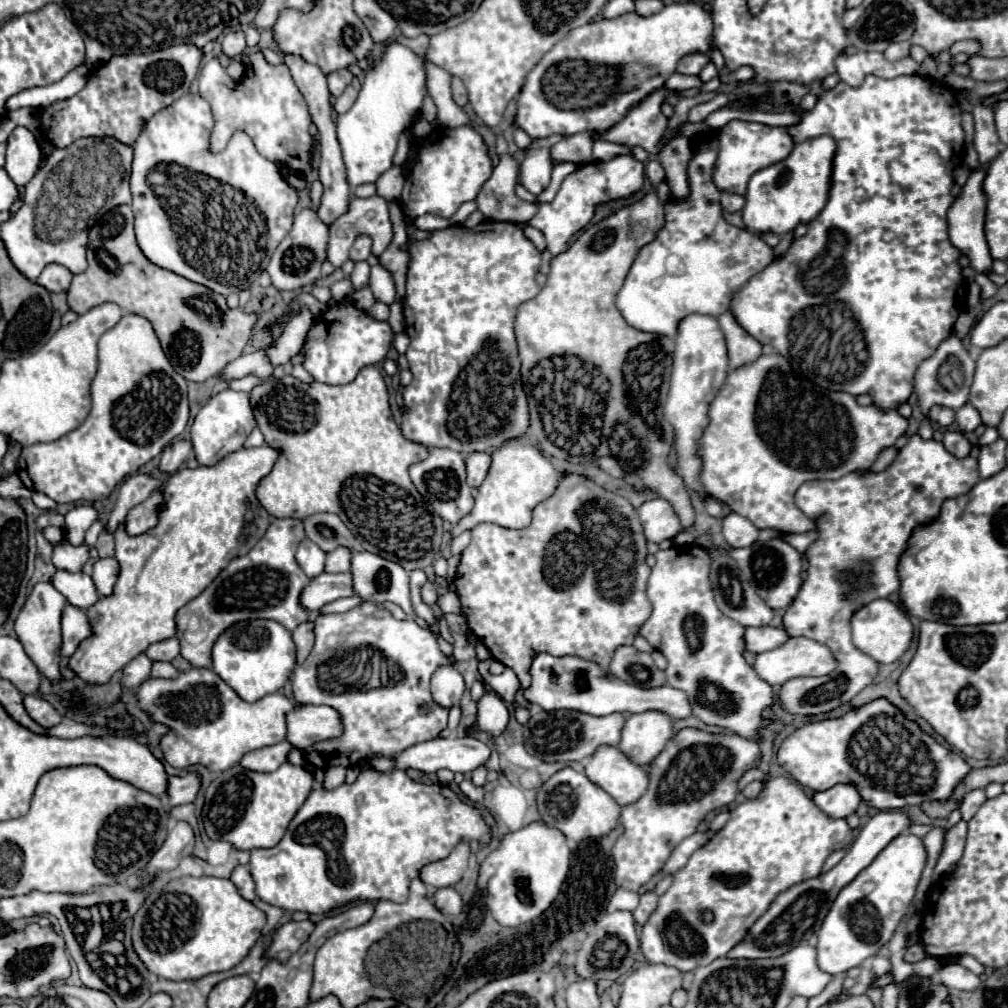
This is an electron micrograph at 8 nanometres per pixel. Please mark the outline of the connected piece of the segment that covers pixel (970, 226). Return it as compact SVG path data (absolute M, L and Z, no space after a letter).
M981 165L979 169L973 169L967 183L963 185L961 193L955 197L953 205L947 211L947 223L949 223L949 239L951 243L963 251L963 255L967 255L971 259L971 267L977 273L989 273L991 271L991 255L989 255L989 247L987 247L987 239L985 239L985 231L983 231L983 221L985 221L985 205L987 205L987 197L983 193L983 179L985 179L987 171L985 165Z

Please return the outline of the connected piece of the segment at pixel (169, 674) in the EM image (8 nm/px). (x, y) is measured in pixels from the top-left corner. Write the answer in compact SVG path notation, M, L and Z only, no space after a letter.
M155 661L151 667L151 677L155 677L155 679L175 679L177 675L179 675L179 671L171 663Z

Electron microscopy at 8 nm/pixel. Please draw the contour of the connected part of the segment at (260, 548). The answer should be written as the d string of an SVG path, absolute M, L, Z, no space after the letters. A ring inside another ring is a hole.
M273 519L267 533L247 555L235 557L201 595L179 609L175 617L175 637L181 643L183 659L187 659L191 667L211 667L211 647L233 623L247 619L273 619L285 629L295 631L297 625L307 621L309 611L301 605L299 597L311 579L303 573L295 559L297 545L303 539L305 531L299 519ZM199 621L203 623L201 627Z

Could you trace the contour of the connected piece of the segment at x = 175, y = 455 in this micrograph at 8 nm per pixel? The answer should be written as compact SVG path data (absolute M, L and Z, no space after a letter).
M173 441L171 445L167 445L161 453L161 461L159 461L159 471L161 473L175 473L183 467L187 455L191 453L191 443L189 441Z

